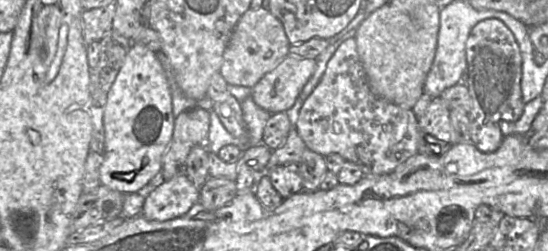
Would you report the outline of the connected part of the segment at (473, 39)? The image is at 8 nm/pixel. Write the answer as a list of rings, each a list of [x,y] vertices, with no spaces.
[[[484,19],[471,30],[466,42],[467,67],[464,83],[472,99],[470,120],[471,142],[484,153],[495,152],[504,135],[499,126],[501,120],[517,121],[523,114],[525,102],[522,99],[522,56],[512,31],[498,19]]]

